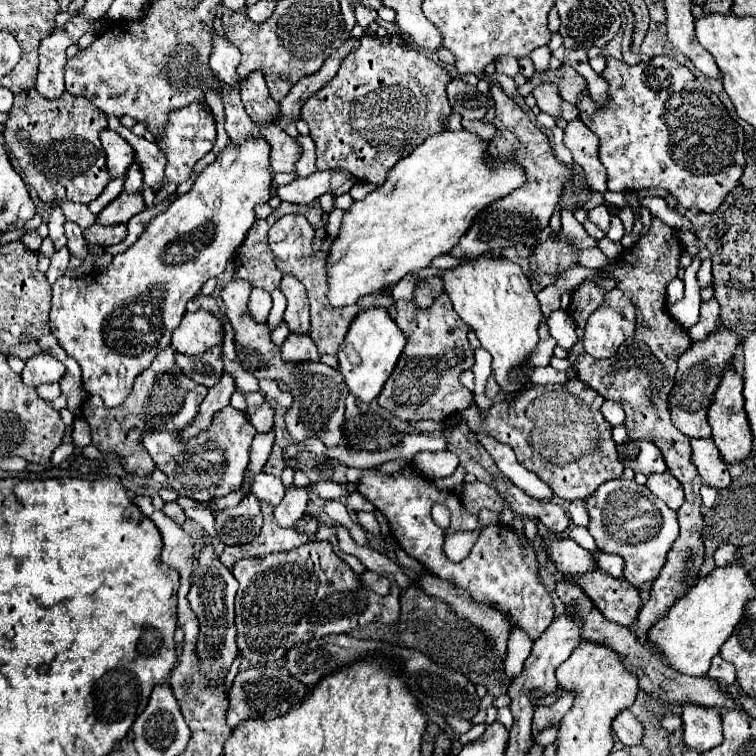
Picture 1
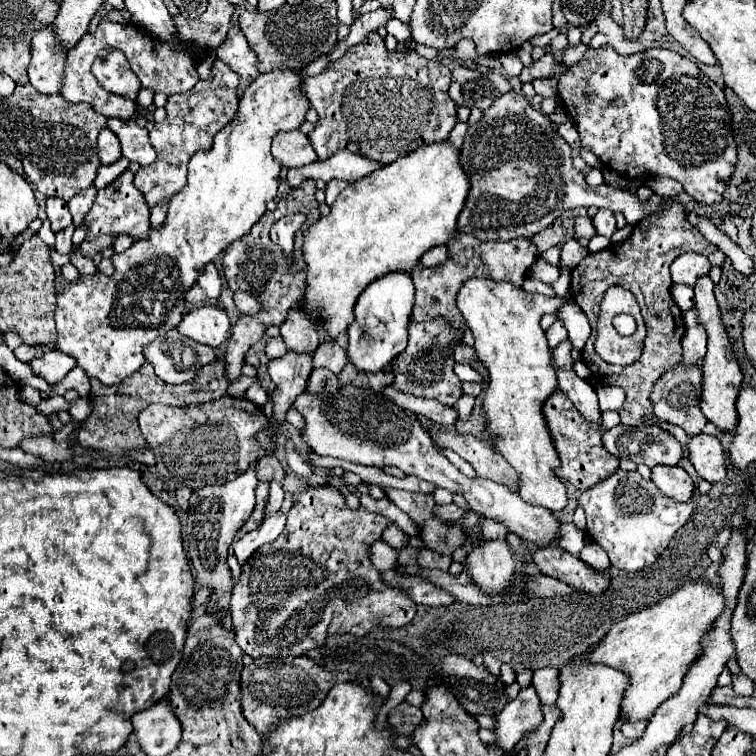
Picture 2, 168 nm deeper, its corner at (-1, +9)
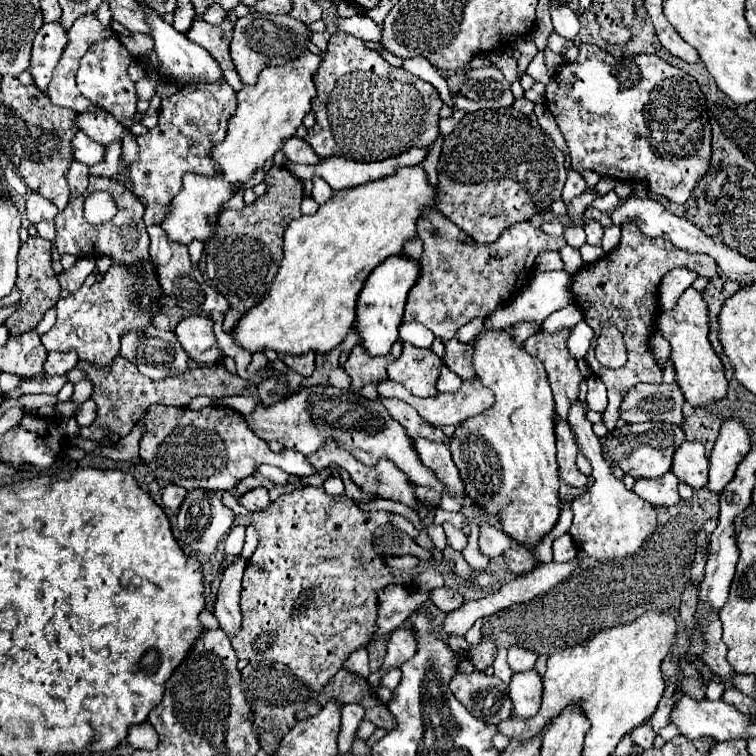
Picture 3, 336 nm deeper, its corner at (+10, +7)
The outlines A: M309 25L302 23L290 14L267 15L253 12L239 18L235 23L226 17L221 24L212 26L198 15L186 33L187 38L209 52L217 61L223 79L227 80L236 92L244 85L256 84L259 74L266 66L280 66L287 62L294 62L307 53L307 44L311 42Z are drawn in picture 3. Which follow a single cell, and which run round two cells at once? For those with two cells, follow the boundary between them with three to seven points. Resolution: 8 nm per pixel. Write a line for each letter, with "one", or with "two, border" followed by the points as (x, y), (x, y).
A: two, border (234, 23), (229, 45), (229, 55), (236, 72), (244, 84)

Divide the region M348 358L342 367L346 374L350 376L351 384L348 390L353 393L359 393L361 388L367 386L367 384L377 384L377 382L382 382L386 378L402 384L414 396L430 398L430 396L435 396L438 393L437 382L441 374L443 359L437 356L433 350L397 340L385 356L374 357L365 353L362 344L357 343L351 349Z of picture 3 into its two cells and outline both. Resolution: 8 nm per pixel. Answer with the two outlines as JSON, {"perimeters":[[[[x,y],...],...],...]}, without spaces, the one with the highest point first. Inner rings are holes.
{"perimeters":[[[[397,340],[385,356],[369,356],[361,343],[351,349],[348,360],[342,366],[350,376],[351,384],[348,390],[359,393],[367,384],[377,384],[387,378],[386,368],[399,358],[402,352],[402,341]]],[[[402,342],[402,352],[386,368],[386,375],[388,379],[402,384],[414,396],[430,398],[438,393],[442,360],[433,350]]]]}

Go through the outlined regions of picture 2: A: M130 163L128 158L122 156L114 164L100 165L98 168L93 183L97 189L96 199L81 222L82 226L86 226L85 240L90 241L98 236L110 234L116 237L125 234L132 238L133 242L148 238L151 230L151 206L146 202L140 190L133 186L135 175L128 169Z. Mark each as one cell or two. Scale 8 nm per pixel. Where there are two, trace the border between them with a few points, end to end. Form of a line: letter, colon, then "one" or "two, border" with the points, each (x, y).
A: two, border (127, 169), (104, 187), (97, 190)

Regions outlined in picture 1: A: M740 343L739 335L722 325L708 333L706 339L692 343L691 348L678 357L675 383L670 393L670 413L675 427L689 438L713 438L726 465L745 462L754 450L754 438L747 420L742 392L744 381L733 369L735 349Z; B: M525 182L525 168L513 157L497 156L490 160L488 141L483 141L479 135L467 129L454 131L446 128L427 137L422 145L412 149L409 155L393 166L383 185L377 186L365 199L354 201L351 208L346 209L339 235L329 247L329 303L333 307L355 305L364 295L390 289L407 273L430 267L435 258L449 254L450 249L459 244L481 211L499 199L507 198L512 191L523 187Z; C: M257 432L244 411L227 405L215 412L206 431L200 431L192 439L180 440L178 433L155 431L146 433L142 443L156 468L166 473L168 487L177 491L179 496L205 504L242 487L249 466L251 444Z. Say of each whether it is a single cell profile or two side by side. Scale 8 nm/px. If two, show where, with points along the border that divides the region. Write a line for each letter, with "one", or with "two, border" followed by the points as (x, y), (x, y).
A: two, border (732, 368), (730, 367), (722, 375), (708, 407), (706, 417), (711, 428), (712, 437)
B: one
C: one

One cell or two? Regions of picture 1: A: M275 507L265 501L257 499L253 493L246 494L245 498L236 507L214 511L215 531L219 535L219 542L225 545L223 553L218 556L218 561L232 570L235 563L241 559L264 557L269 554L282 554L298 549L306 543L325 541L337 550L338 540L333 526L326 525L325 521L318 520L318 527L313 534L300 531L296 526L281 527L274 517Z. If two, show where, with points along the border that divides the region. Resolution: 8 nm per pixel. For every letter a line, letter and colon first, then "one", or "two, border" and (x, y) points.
A: two, border (260, 501), (258, 505), (263, 520), (260, 531), (249, 542), (225, 546)

